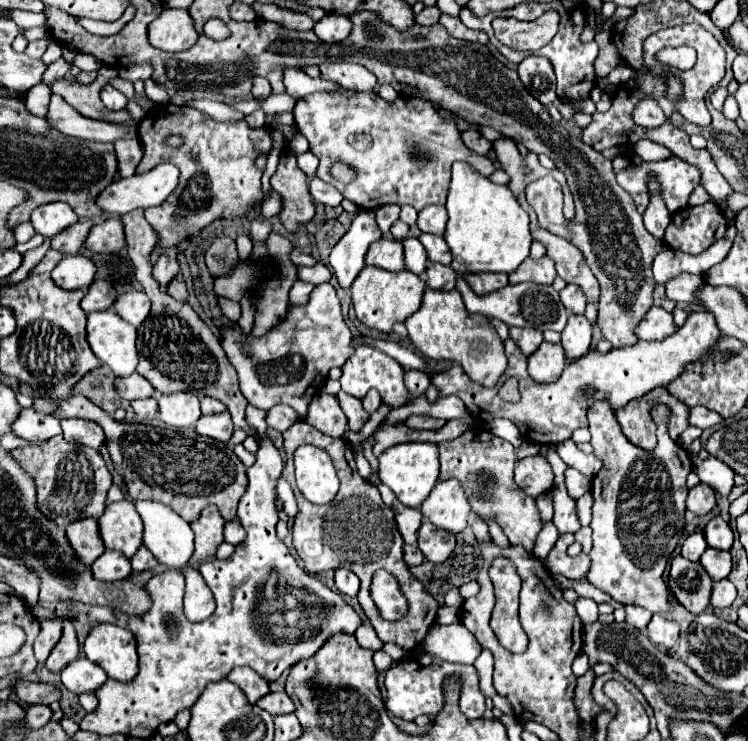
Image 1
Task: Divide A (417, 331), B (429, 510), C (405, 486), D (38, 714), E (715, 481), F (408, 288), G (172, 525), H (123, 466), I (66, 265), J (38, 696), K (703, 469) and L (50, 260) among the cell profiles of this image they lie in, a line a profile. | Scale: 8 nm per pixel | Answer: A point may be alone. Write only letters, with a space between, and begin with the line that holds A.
A
B
C
D
E K
F
G
H
I
J
L

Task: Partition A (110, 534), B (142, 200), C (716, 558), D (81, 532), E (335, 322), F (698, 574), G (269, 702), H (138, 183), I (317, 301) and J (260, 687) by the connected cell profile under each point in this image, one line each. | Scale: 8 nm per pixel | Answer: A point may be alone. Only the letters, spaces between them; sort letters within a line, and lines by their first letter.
A
B H
C
D
E I
F
G
J

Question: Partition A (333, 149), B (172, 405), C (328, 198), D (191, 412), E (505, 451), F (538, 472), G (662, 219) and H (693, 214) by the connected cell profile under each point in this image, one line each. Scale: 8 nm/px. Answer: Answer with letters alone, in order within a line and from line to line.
A
B D
C
E
F
G
H

